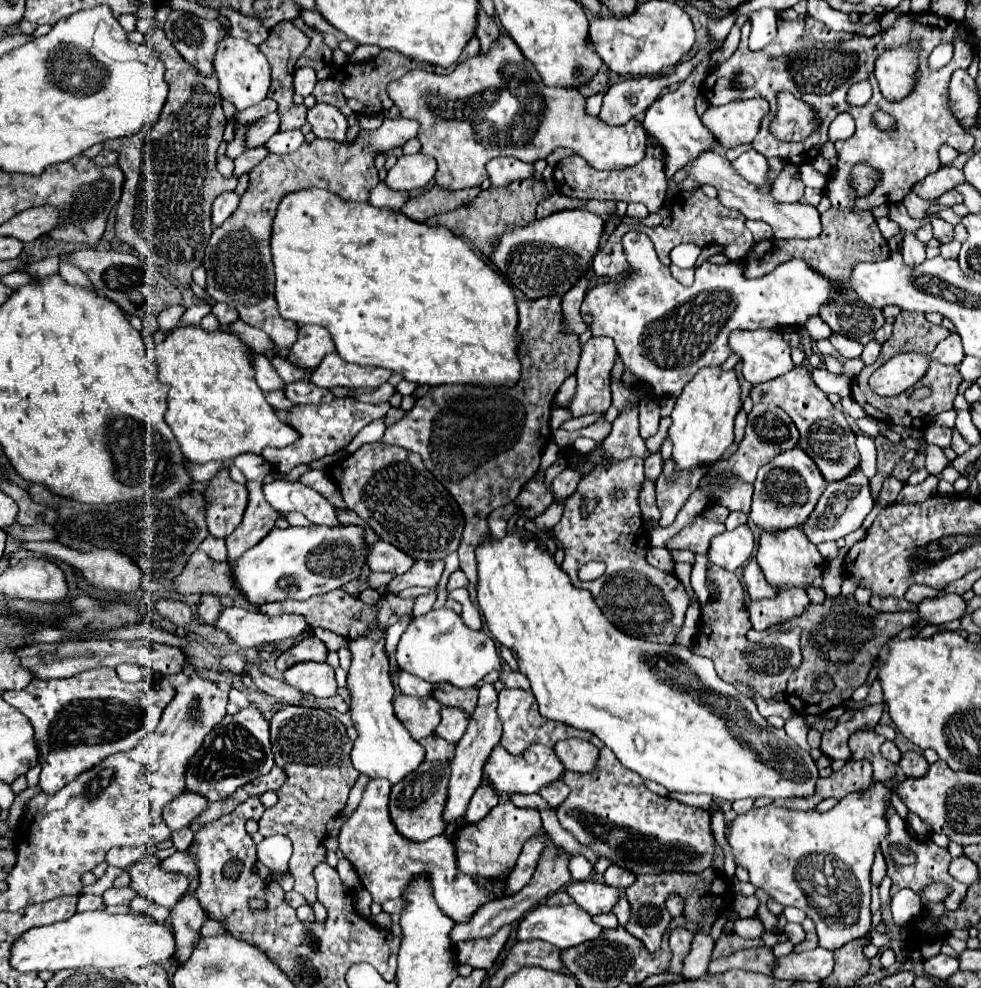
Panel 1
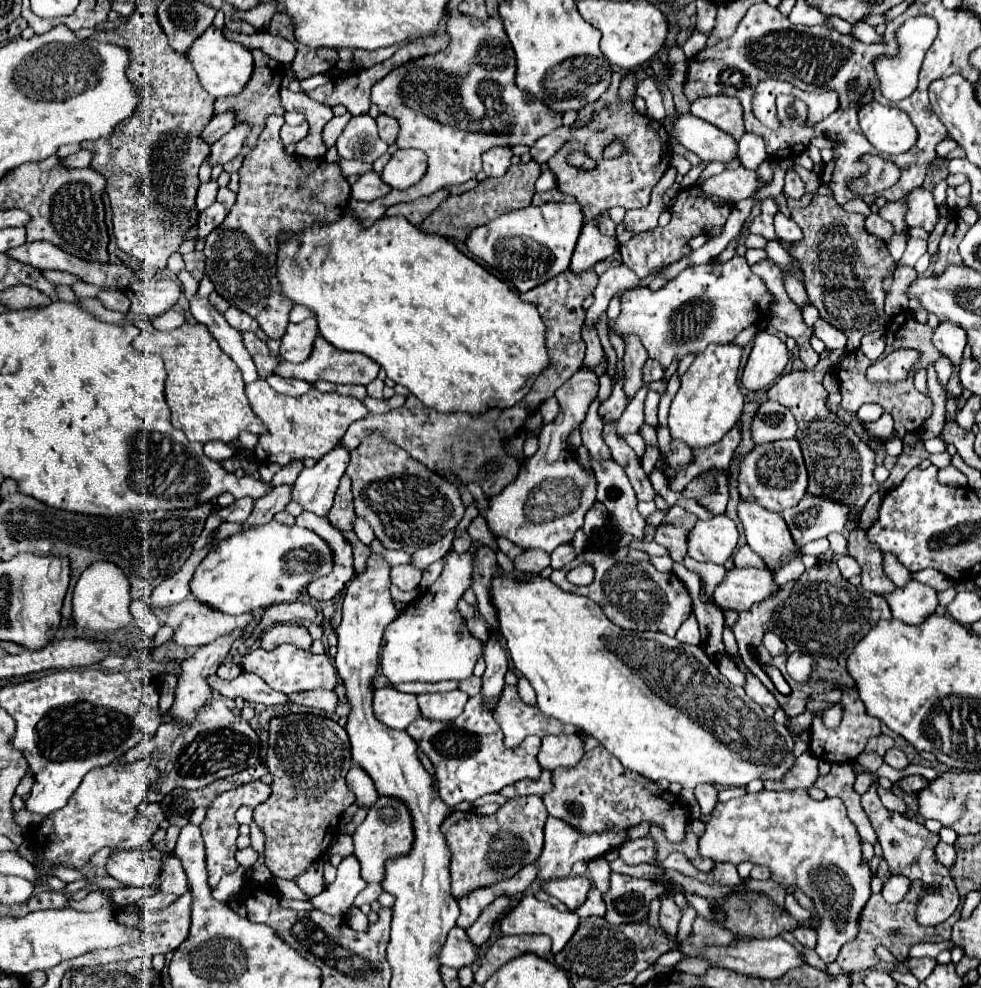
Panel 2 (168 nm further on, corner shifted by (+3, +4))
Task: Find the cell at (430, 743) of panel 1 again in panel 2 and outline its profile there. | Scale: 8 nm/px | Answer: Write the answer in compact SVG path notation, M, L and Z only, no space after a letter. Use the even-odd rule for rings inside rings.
M475 695L467 701L465 711L455 717L455 721L425 721L425 717L419 717L407 727L407 733L431 759L439 795L449 807L455 807L461 801L473 801L487 793L497 793L505 785L513 785L521 779L537 779L541 775L537 763L541 739L529 735L515 749L505 747L501 727L493 717L495 709L487 709L485 703L483 697Z

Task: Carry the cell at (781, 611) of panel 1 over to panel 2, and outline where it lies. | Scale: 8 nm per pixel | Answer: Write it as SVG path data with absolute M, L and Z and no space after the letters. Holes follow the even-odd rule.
M729 567L721 583L713 591L713 601L721 609L747 611L753 603L759 603L777 593L769 569L739 569Z

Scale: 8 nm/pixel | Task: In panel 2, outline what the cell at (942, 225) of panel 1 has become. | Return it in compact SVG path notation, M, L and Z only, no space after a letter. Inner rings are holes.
M919 187L913 189L911 193L905 195L907 199L907 213L905 213L905 223L909 229L913 227L923 227L925 231L933 231L939 219L939 211L933 203L933 195L929 189Z

